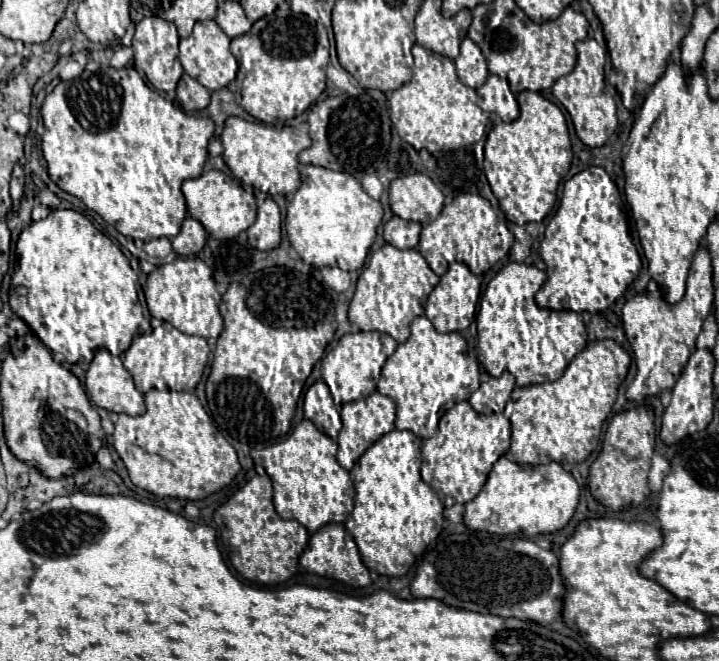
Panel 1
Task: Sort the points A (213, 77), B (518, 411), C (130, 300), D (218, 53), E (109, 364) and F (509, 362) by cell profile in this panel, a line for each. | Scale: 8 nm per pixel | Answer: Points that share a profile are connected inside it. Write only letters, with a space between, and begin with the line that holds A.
A D
B
C
E
F

